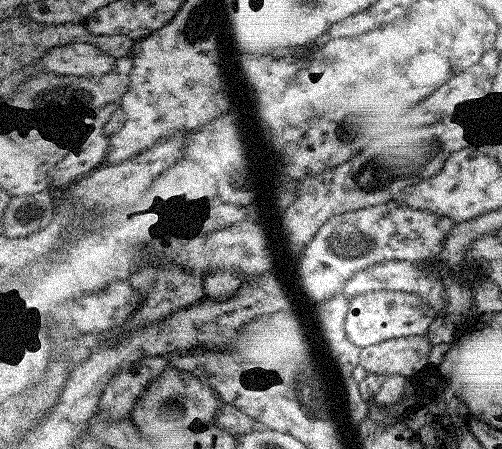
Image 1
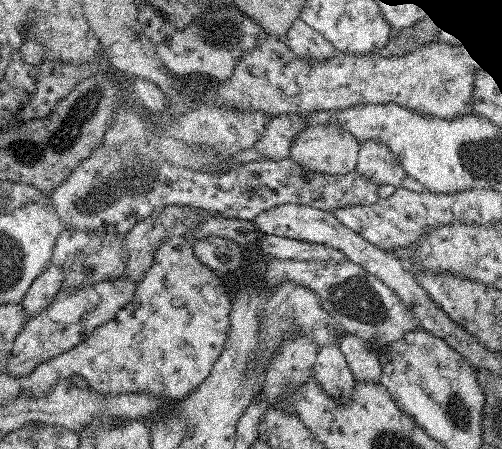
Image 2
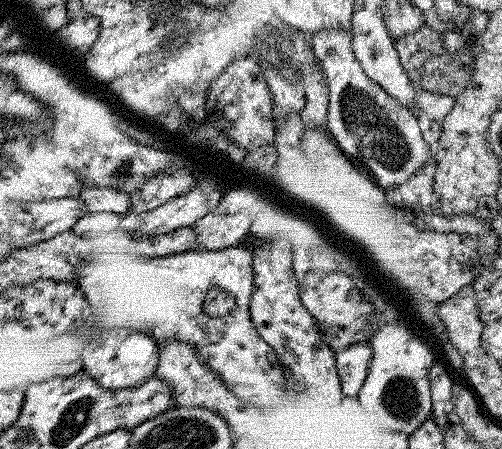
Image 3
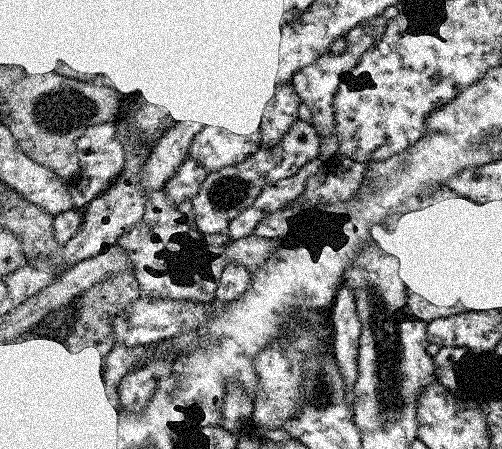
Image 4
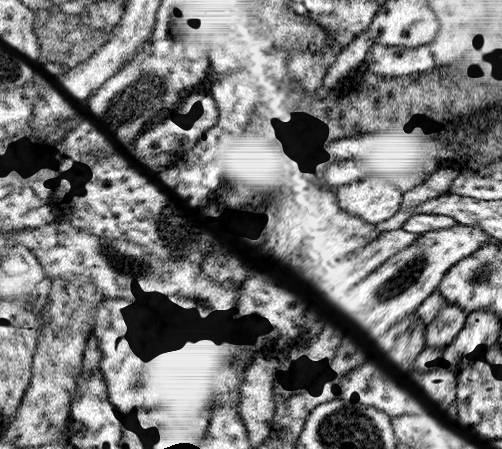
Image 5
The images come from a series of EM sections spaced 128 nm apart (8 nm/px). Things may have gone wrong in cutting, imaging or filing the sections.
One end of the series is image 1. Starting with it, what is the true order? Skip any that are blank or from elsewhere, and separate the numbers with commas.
1, 4, 2, 3, 5

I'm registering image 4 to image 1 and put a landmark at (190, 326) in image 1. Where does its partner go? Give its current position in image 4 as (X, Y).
(196, 342)

